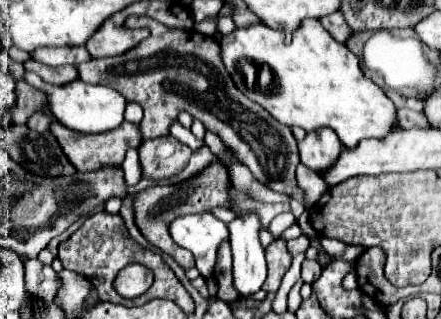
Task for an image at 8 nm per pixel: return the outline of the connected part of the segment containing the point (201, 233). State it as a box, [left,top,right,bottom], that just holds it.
[169,213,227,277]

